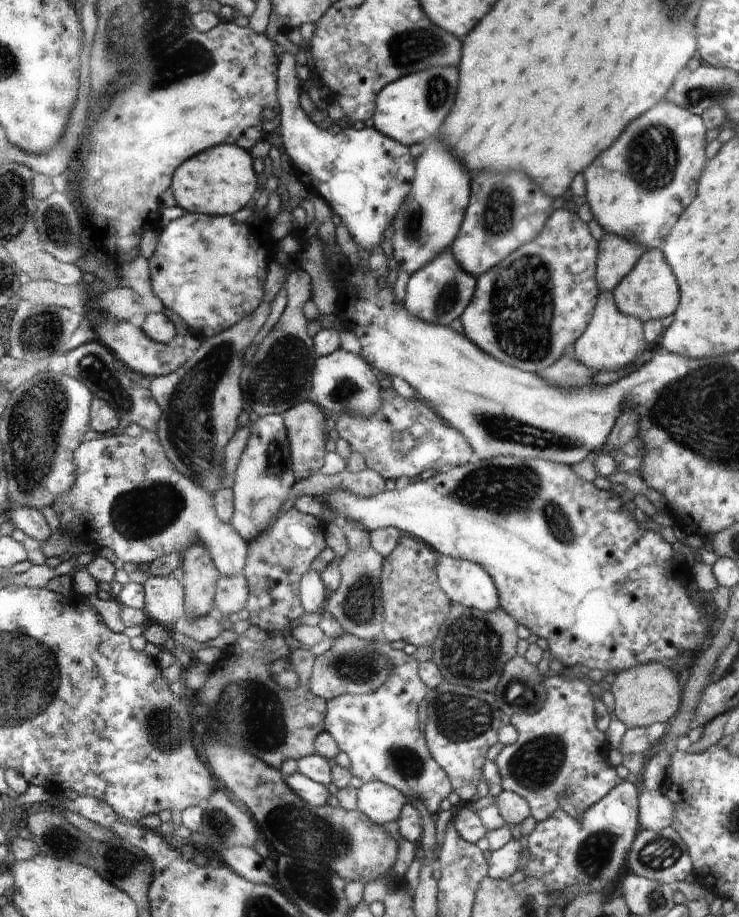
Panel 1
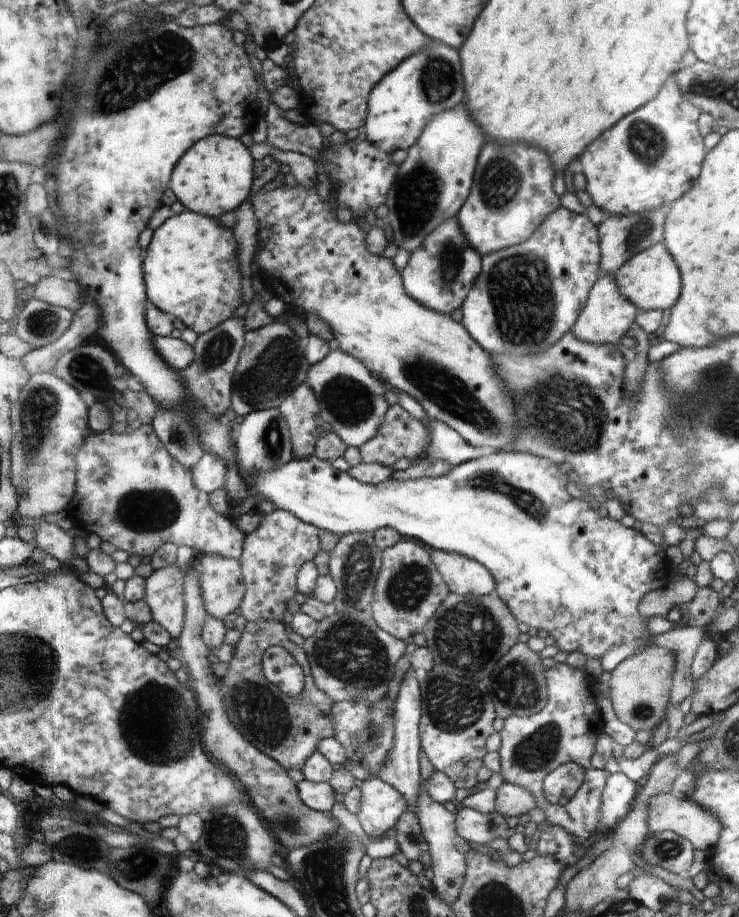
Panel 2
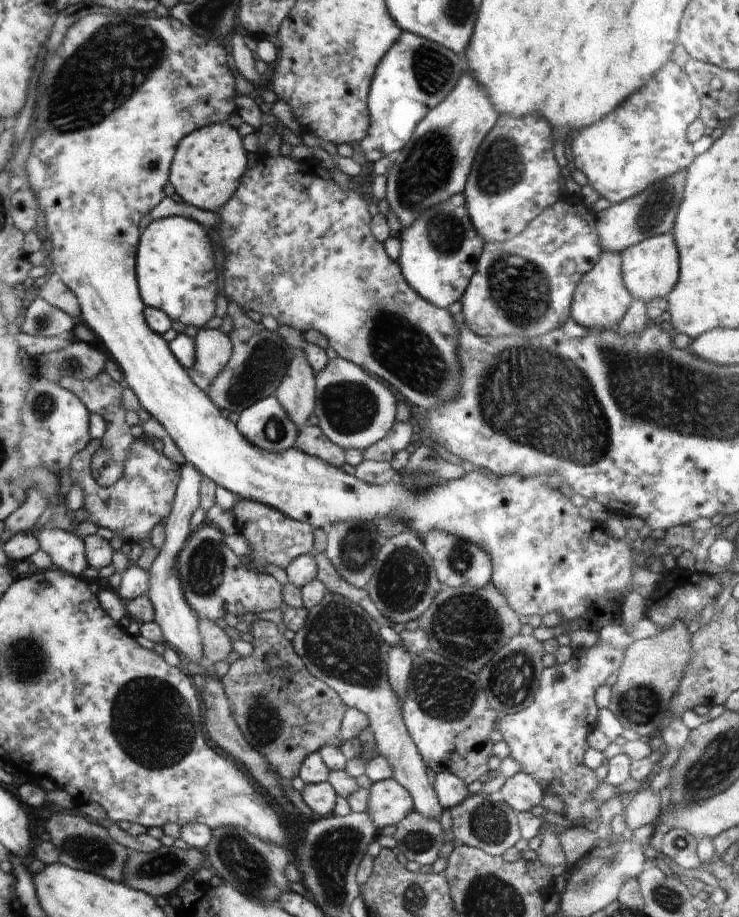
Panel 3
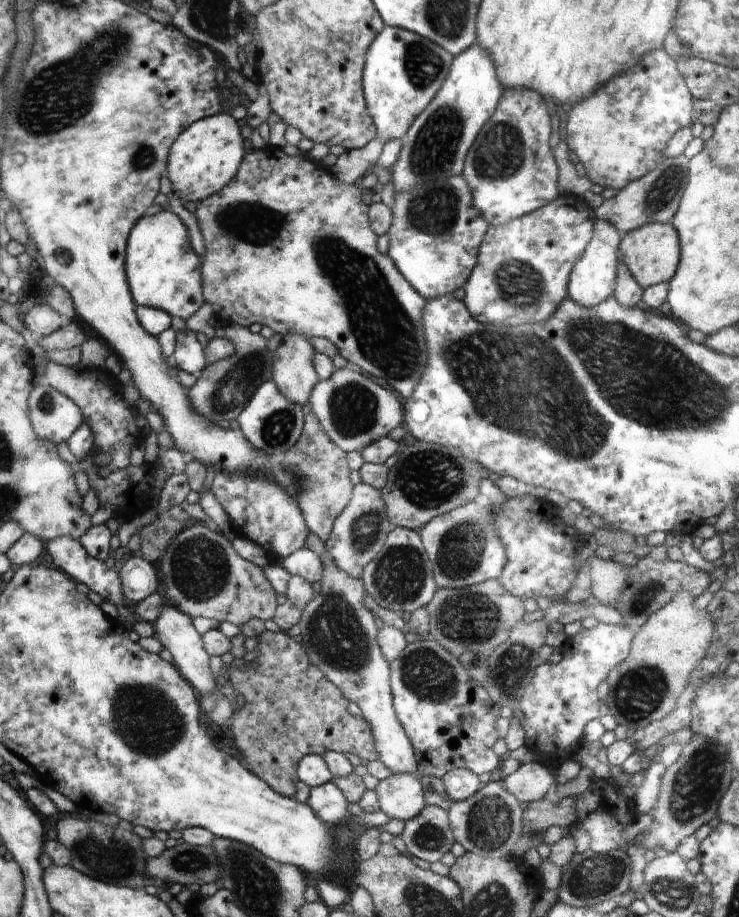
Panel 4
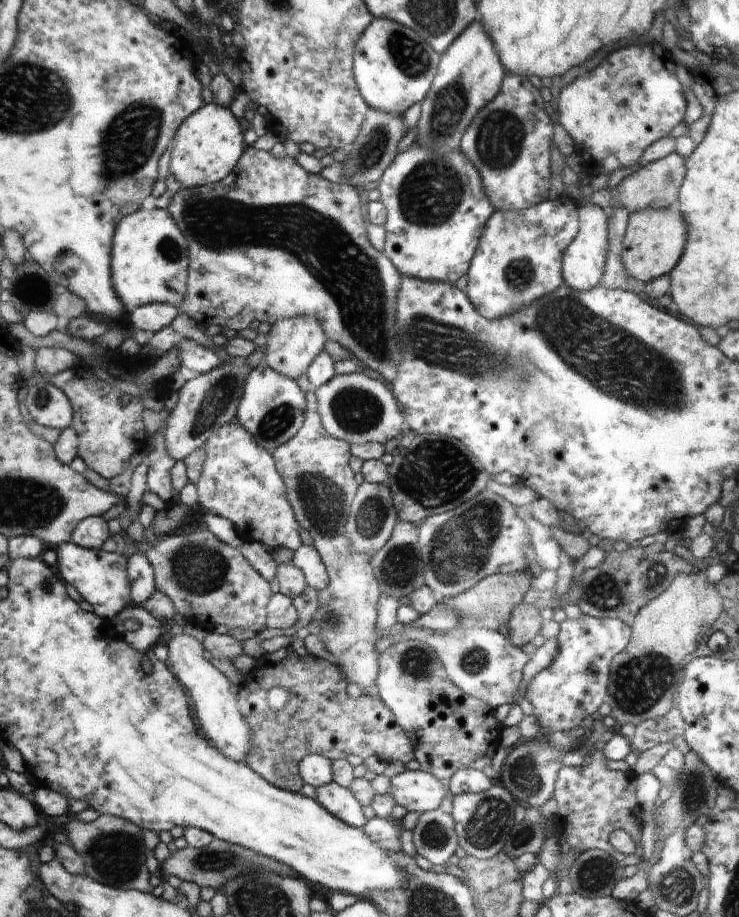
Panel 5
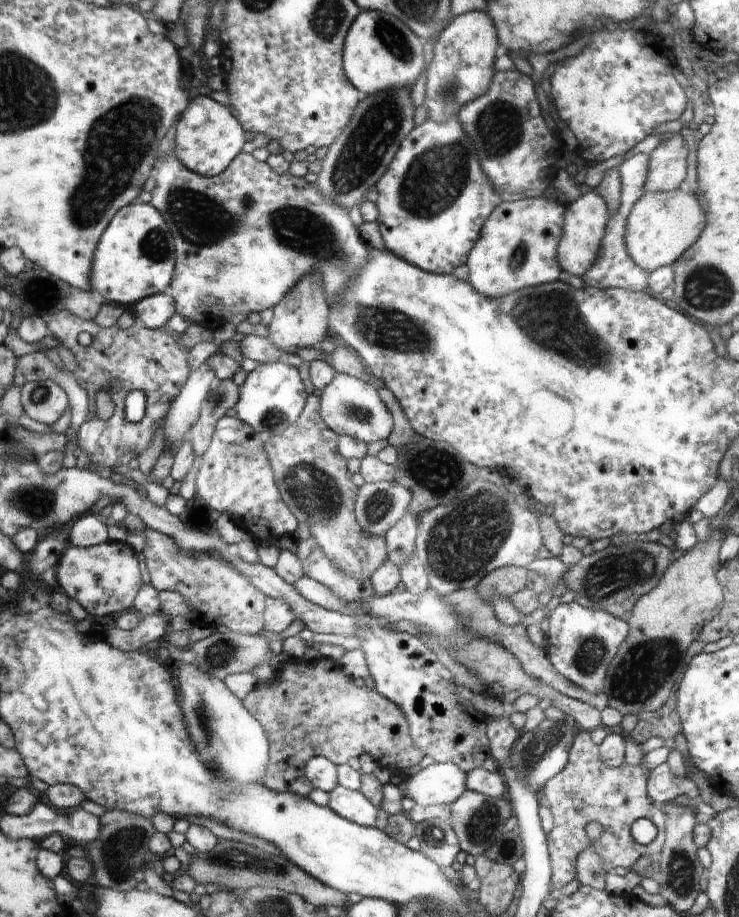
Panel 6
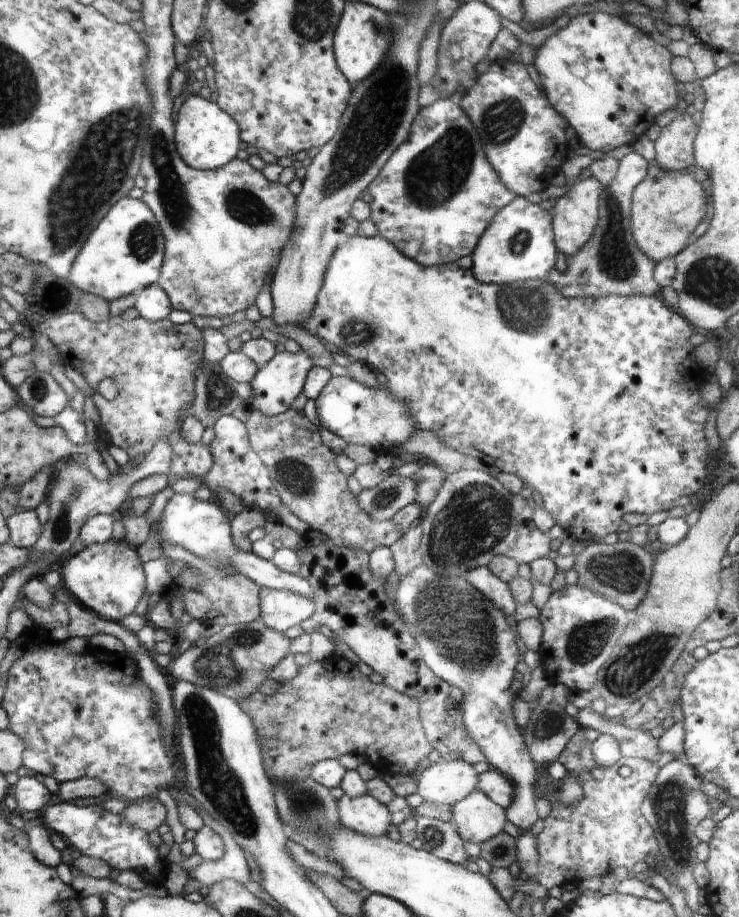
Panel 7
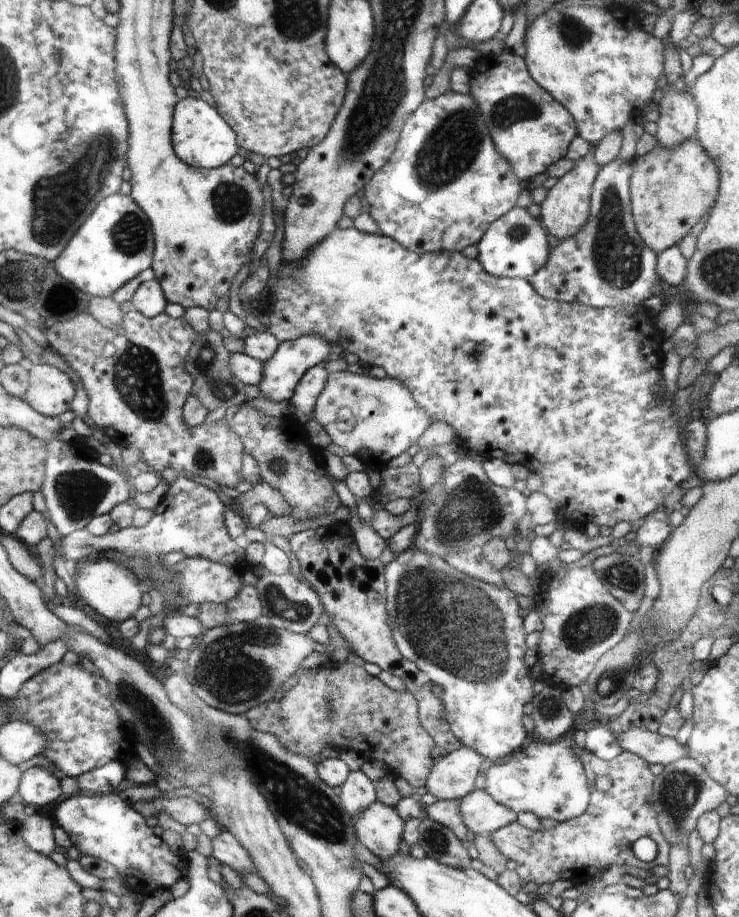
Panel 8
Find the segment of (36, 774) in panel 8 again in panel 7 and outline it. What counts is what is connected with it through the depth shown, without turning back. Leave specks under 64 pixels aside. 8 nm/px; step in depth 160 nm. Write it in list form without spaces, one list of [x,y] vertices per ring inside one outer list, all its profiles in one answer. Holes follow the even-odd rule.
[[[22,776],[13,788],[12,804],[22,812],[38,812],[46,808],[50,800],[50,792],[38,782],[39,776]]]

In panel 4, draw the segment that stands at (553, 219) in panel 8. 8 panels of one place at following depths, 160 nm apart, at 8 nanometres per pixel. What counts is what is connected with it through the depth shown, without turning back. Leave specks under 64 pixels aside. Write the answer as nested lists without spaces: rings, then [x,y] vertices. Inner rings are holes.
[[[595,220],[592,240],[585,248],[584,254],[572,268],[568,281],[568,298],[585,307],[593,307],[610,299],[617,289],[619,259],[617,252],[621,235],[605,221]]]

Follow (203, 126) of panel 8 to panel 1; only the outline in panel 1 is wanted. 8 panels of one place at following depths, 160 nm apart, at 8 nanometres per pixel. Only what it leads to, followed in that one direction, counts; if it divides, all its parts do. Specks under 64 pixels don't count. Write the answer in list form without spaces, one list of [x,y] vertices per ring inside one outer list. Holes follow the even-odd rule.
[[[226,143],[191,156],[184,162],[184,168],[176,172],[176,180],[172,180],[172,192],[177,206],[188,213],[204,213],[210,216],[238,213],[238,210],[248,204],[258,186],[252,164],[254,162],[248,151]]]

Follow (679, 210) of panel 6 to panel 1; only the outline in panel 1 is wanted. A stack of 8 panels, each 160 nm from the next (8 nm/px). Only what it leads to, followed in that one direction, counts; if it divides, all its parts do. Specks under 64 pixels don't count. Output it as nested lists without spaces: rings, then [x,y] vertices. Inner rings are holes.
[[[658,248],[646,249],[637,260],[636,266],[612,291],[613,301],[625,315],[636,317],[642,322],[672,316],[678,308],[678,284],[672,270],[664,262],[664,255]]]

